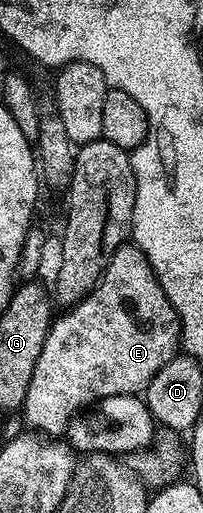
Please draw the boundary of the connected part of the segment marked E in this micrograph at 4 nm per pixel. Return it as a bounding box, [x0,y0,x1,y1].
[21,245,181,437]

